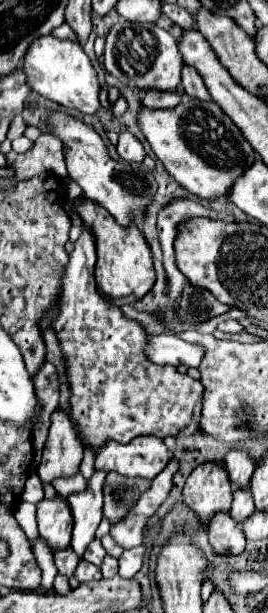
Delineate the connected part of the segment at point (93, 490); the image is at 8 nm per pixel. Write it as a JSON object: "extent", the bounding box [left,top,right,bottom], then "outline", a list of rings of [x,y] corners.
{"extent":[67,470,107,556],"outline":[[[95,470],[95,474],[87,480],[87,488],[83,492],[71,494],[67,500],[71,504],[71,512],[75,518],[71,546],[83,556],[87,544],[95,538],[95,530],[103,516],[103,482],[107,472]]]}

